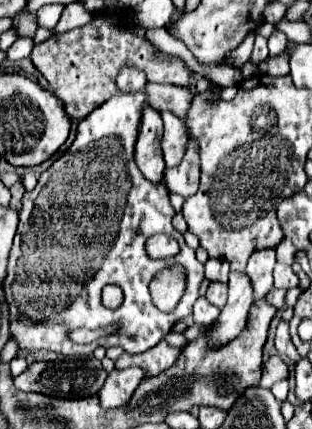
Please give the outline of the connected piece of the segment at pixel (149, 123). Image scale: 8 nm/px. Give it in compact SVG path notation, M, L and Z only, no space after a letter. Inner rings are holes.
M145 107L139 123L139 135L135 143L135 163L145 179L151 183L163 181L165 161L161 151L161 113L153 107Z

